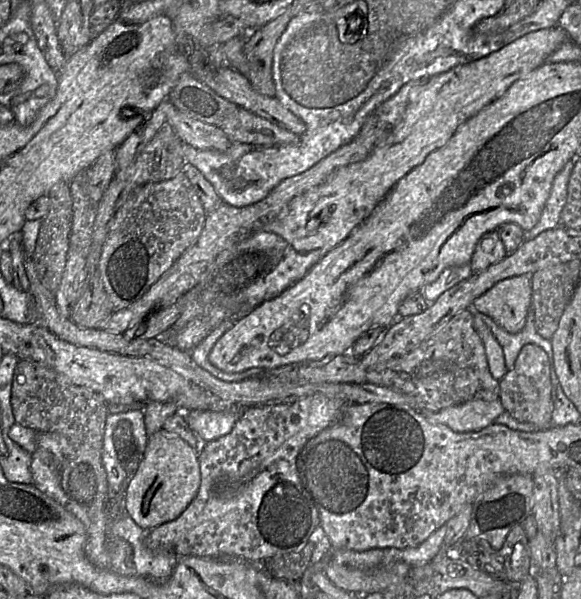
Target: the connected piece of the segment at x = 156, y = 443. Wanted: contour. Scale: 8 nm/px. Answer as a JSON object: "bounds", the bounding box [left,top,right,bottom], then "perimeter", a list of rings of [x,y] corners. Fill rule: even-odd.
{"bounds":[123,431,200,530],"perimeter":[[[158,431],[148,438],[136,471],[123,496],[123,510],[143,529],[151,530],[179,517],[200,487],[199,451],[176,433]]]}

